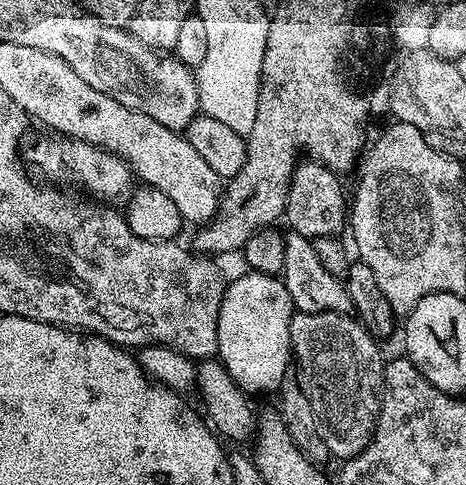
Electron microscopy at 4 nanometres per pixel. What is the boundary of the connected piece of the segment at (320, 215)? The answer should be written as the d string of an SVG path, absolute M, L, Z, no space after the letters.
M303 158L296 163L291 181L287 205L283 211L287 228L301 234L306 240L314 241L326 236L339 236L349 224L349 196L343 193L340 177L332 170L320 164L318 160Z

